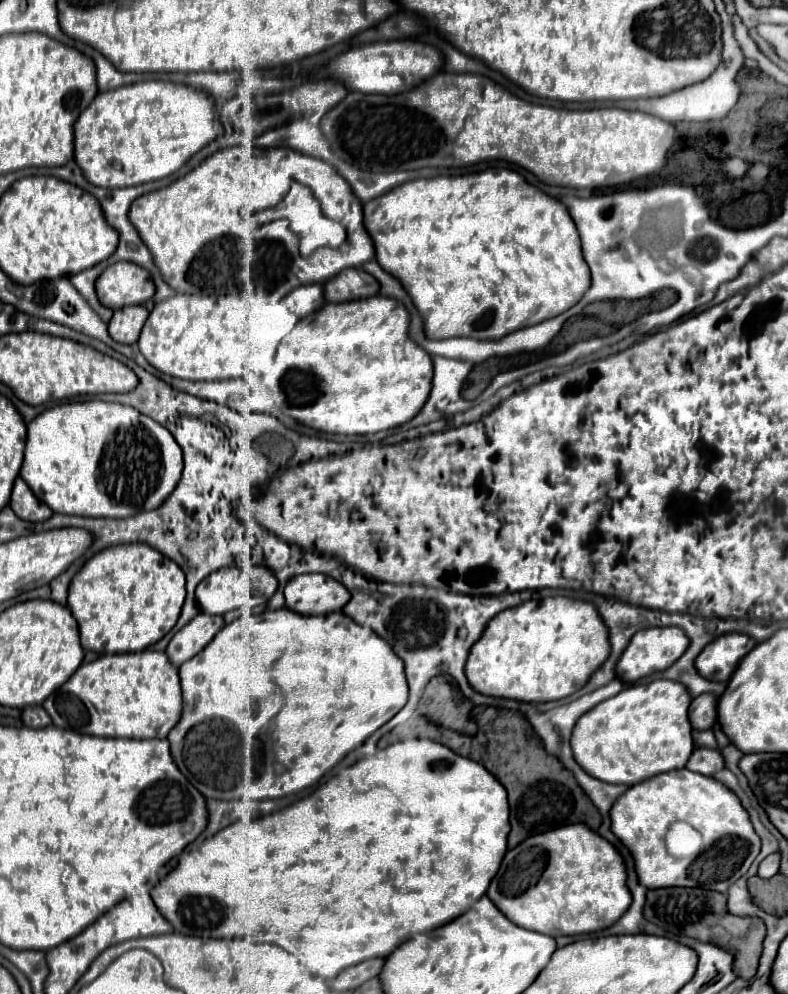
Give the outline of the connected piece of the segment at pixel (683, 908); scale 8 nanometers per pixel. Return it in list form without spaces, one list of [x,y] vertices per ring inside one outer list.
[[[657,888],[647,892],[647,902],[643,910],[645,918],[675,936],[691,936],[703,942],[711,942],[729,950],[735,958],[733,970],[739,978],[753,978],[759,968],[759,958],[763,950],[765,924],[755,916],[735,916],[727,910],[727,896],[705,890],[705,888]]]

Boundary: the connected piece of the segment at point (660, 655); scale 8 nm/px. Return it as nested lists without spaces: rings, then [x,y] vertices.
[[[665,626],[665,628],[647,628],[647,630],[639,630],[629,646],[625,648],[625,654],[619,658],[617,662],[617,678],[623,682],[631,682],[631,680],[639,680],[647,674],[655,674],[655,672],[663,672],[667,670],[677,658],[681,658],[681,654],[689,648],[689,638],[685,636],[685,632],[677,626]]]

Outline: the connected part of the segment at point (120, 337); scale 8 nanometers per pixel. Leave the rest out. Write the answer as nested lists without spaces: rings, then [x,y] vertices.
[[[125,306],[115,310],[109,320],[109,334],[113,340],[123,344],[135,344],[139,340],[141,328],[149,318],[149,310],[145,306]]]

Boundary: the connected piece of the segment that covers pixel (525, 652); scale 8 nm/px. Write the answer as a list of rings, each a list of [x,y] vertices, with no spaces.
[[[551,596],[529,600],[497,614],[469,652],[465,672],[479,694],[521,702],[549,702],[581,690],[609,654],[609,628],[595,606],[585,600]]]

